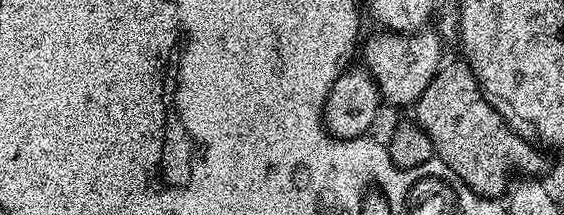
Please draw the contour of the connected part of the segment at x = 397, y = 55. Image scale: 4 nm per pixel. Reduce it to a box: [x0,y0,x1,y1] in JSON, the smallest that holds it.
[361,29,443,106]

